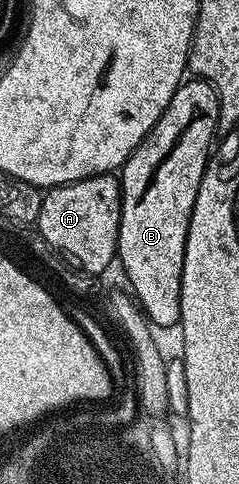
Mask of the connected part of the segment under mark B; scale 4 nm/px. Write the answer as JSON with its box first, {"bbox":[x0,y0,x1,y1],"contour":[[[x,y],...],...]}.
{"bbox":[117,78,219,329],"contour":[[[198,78],[184,79],[179,88],[173,94],[173,98],[169,102],[169,106],[165,110],[165,114],[161,114],[161,118],[153,126],[153,130],[149,130],[149,134],[136,146],[135,152],[129,157],[127,163],[121,169],[121,191],[123,193],[123,201],[121,202],[121,222],[119,223],[119,246],[117,249],[117,264],[123,267],[123,272],[127,275],[130,291],[133,293],[138,305],[142,308],[148,321],[156,329],[176,327],[179,324],[179,315],[181,314],[181,278],[183,277],[183,263],[185,262],[185,242],[189,234],[189,222],[193,214],[193,206],[197,202],[197,190],[201,186],[201,178],[207,169],[207,162],[213,152],[213,141],[216,139],[215,132],[219,128],[219,99],[215,93],[215,88],[208,80],[200,80]]]}

